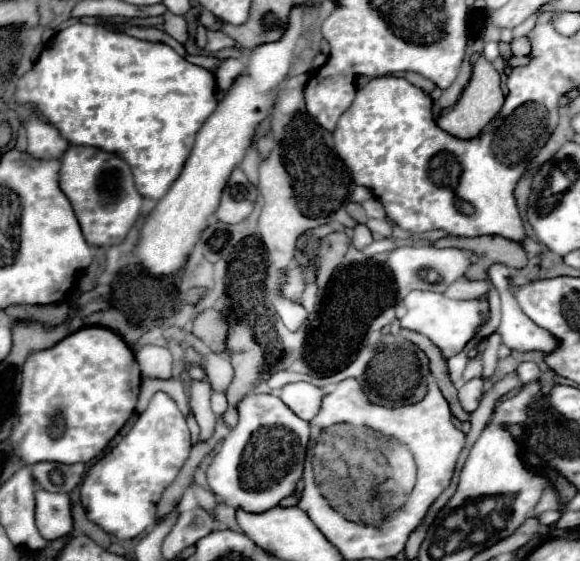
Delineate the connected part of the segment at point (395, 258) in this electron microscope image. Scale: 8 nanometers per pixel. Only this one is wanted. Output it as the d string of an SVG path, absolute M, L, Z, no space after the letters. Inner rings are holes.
M404 245L404 247L396 247L390 251L388 255L388 267L392 269L394 273L394 279L396 279L396 285L398 285L398 291L402 295L414 291L414 289L432 289L432 291L444 291L450 283L454 283L458 277L462 277L468 269L468 259L464 255L464 251L460 249L436 249L436 247L430 247L430 245ZM422 269L434 269L440 279L438 283L428 283L420 277L420 271Z

